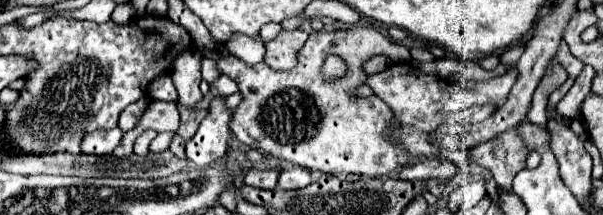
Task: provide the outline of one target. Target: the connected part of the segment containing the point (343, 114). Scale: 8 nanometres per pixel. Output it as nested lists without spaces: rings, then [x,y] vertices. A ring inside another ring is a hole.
[[[359,25],[349,27],[349,31],[311,33],[305,47],[299,51],[299,65],[285,73],[265,63],[247,67],[247,63],[235,59],[235,55],[221,57],[219,71],[235,79],[243,93],[243,101],[233,111],[231,129],[235,133],[251,133],[251,141],[243,141],[247,145],[251,143],[251,149],[329,175],[355,173],[381,177],[419,163],[421,159],[417,155],[411,155],[397,143],[395,133],[399,131],[399,123],[387,103],[377,95],[365,99],[355,95],[355,89],[367,79],[363,65],[373,55],[391,55],[393,61],[411,59],[407,47],[383,37],[373,27]],[[327,55],[339,55],[347,63],[347,75],[343,75],[343,79],[323,79],[323,59],[327,59]],[[389,139],[393,139],[393,143]]]

